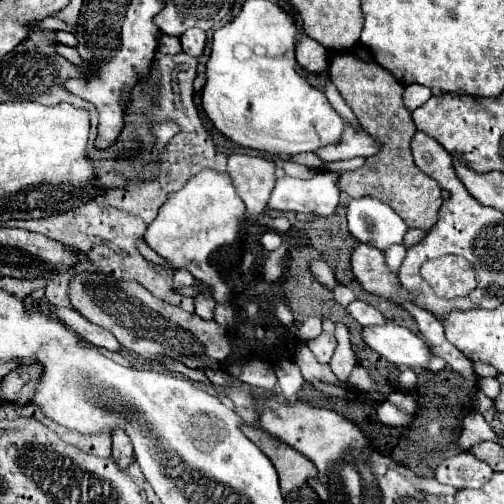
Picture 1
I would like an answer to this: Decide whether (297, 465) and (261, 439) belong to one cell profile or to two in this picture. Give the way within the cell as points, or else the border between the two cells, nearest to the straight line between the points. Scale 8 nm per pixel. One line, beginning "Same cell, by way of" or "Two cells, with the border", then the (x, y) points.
Same cell, by way of (281, 455)

